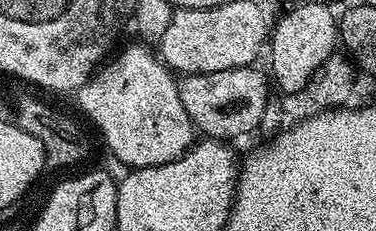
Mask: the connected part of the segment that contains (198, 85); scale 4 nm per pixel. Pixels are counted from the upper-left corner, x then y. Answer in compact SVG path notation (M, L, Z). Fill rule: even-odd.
M249 65L221 72L184 74L178 79L181 104L185 104L185 112L189 112L191 122L200 135L211 140L232 140L231 138L239 138L250 130L258 131L269 99L269 78L264 71L263 75L255 69L254 65Z

